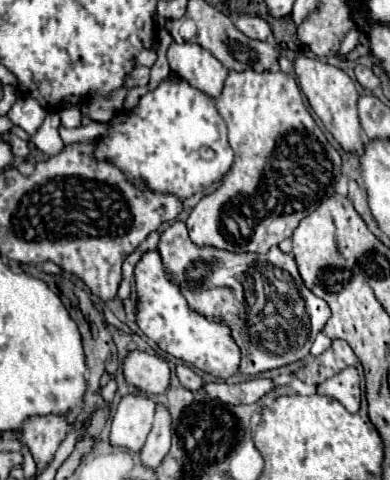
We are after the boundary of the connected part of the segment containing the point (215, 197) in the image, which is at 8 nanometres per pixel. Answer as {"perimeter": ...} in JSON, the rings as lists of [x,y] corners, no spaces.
{"perimeter":[[[228,72],[220,96],[212,100],[228,126],[234,164],[222,176],[220,186],[190,212],[186,220],[190,238],[198,246],[266,254],[270,246],[290,238],[298,222],[322,200],[336,194],[334,166],[340,166],[340,154],[316,126],[290,74]]]}

